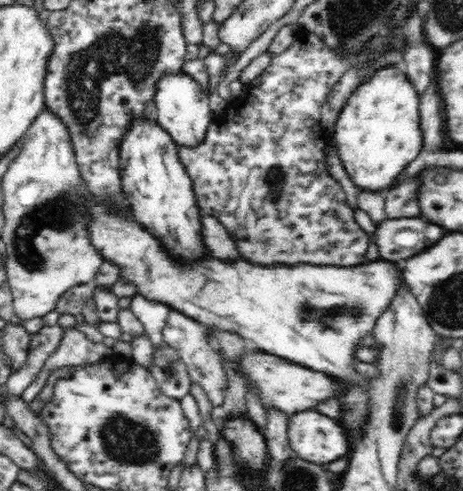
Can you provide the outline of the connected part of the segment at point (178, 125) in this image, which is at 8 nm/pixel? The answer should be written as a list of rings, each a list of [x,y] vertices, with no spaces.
[[[164,70],[164,74],[160,74],[155,82],[155,90],[153,98],[158,111],[159,126],[170,134],[177,146],[198,146],[204,140],[206,130],[212,122],[206,89],[184,70],[176,70],[175,73]]]

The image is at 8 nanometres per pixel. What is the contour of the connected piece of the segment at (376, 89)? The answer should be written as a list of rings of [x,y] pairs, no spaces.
[[[388,66],[374,72],[374,76],[368,82],[360,84],[350,94],[346,106],[342,108],[336,120],[334,139],[331,141],[338,149],[343,167],[358,189],[385,193],[394,188],[393,184],[398,175],[403,172],[408,163],[416,159],[418,152],[423,150],[423,134],[420,130],[420,116],[418,116],[419,100],[418,92],[414,90],[408,76],[404,76],[398,66]]]

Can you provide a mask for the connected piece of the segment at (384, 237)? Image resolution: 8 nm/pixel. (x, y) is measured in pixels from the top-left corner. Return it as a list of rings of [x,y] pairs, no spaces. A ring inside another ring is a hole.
[[[418,217],[387,218],[376,225],[375,236],[381,260],[401,264],[436,244],[442,236],[446,236],[446,230]]]

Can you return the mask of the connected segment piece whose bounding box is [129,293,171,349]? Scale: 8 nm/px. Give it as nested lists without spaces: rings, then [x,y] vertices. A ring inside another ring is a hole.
[[[136,293],[131,297],[129,308],[136,315],[136,318],[142,322],[145,334],[149,337],[150,342],[152,342],[152,347],[154,349],[160,348],[165,342],[162,329],[171,307]]]

